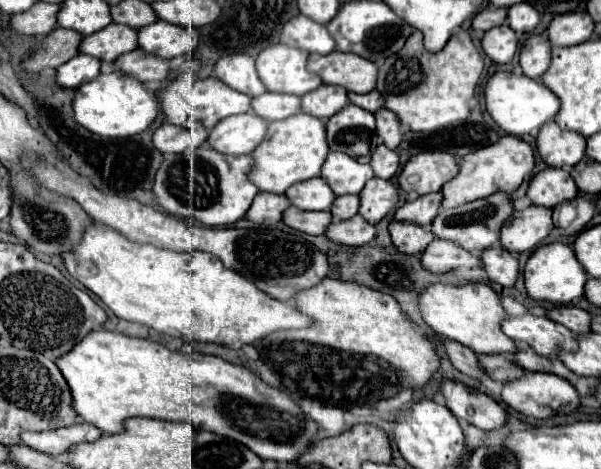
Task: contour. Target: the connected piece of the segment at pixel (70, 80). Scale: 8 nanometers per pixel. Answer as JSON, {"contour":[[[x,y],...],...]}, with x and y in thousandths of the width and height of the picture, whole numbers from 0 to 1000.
{"contour":[[[130,115],[110,136],[93,145],[93,179],[103,188],[130,188],[136,175],[150,175],[166,158],[163,124],[150,124],[143,115]]]}

